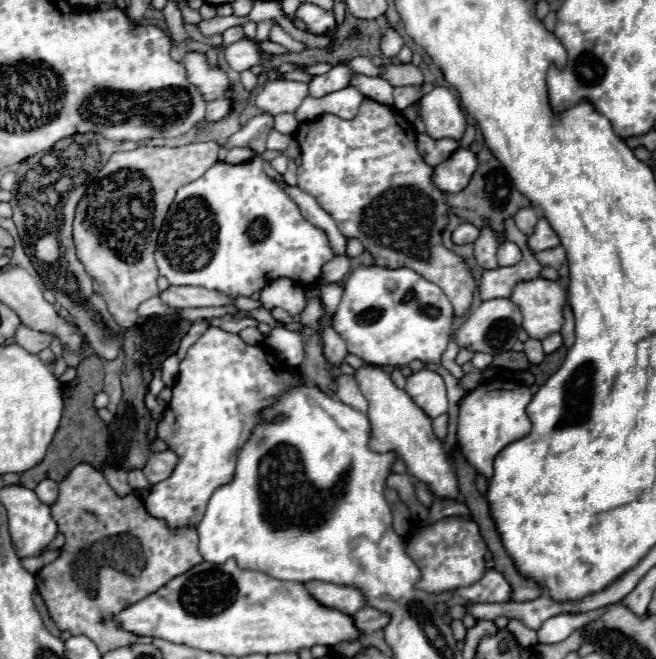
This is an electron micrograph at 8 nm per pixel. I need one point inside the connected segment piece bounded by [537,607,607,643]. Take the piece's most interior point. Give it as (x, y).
(558, 628)

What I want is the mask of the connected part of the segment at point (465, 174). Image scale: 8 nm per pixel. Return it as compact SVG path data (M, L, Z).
M459 147L447 163L441 163L439 167L433 167L433 183L443 193L457 193L463 191L471 179L471 175L477 169L477 157L473 151Z

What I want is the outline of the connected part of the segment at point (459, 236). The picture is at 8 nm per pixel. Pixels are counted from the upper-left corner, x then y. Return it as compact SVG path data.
M471 223L459 225L459 227L453 231L453 235L451 235L451 239L453 239L455 245L473 243L477 237L479 237L479 227L475 227L475 225L471 225Z

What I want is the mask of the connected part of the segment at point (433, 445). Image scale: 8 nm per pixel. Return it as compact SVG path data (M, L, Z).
M363 367L355 373L355 379L359 383L361 393L369 401L367 417L371 427L371 441L369 441L371 451L395 453L405 463L407 473L413 475L417 481L425 483L435 497L445 501L457 499L459 485L455 469L443 451L443 443L433 433L431 419L425 415L425 411L419 409L413 403L413 399L403 389L399 389L391 381L391 377L379 367Z

